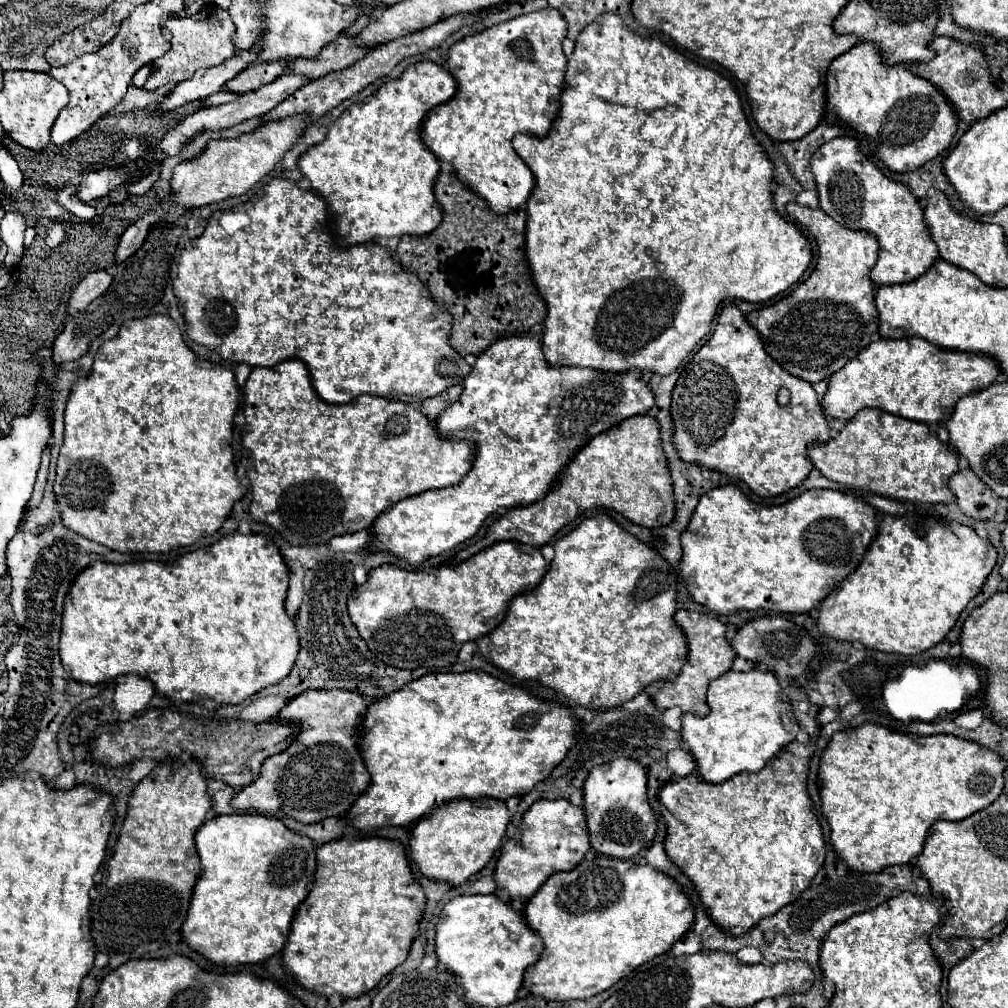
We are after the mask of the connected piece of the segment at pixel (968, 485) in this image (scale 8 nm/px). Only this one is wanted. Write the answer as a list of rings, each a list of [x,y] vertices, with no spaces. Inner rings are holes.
[[[964,467],[952,475],[948,485],[966,517],[976,521],[990,521],[996,515],[998,497],[970,469]]]

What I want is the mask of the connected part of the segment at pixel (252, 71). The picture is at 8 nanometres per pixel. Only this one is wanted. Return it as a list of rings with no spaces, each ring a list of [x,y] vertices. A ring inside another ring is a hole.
[[[260,61],[260,63],[252,63],[242,73],[238,73],[232,81],[228,81],[226,91],[234,91],[234,93],[254,91],[254,89],[262,87],[264,83],[272,81],[274,77],[282,75],[284,69],[288,69],[288,65],[292,65],[292,61]]]

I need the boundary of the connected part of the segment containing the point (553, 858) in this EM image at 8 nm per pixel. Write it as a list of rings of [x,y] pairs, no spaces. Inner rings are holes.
[[[566,799],[536,801],[536,805],[524,813],[514,837],[502,847],[494,869],[496,887],[500,893],[506,891],[510,901],[530,899],[552,873],[574,869],[588,849],[590,843],[582,807],[574,807]]]

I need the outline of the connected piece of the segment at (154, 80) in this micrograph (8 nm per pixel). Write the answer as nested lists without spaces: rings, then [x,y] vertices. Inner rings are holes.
[[[210,5],[210,7],[190,15],[190,17],[168,19],[166,27],[172,33],[170,49],[160,59],[160,63],[154,65],[156,71],[150,73],[144,89],[158,89],[158,87],[166,85],[168,81],[174,81],[174,83],[186,81],[198,69],[208,69],[208,67],[220,65],[224,59],[228,59],[236,53],[236,47],[232,45],[232,33],[236,31],[236,27],[234,27],[228,11],[218,7],[218,5]]]

